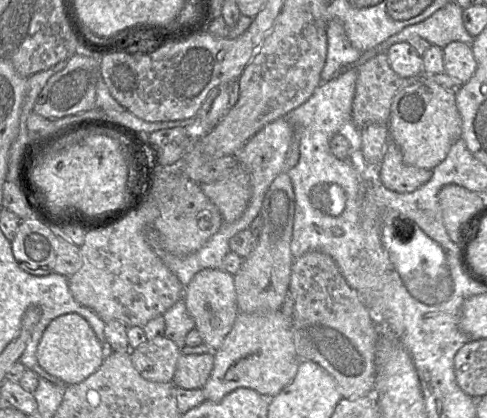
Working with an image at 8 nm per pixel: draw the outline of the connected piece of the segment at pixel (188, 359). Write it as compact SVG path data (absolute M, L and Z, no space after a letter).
M181 352L173 377L173 383L184 389L202 388L214 367L214 354L183 354Z

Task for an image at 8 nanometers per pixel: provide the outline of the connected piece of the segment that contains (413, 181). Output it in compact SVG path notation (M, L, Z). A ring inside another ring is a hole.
M388 139L385 153L377 175L380 182L389 190L410 193L426 184L432 178L433 170L408 164L395 141Z

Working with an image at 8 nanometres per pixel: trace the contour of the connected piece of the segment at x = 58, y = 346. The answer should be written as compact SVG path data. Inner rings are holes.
M77 313L54 318L44 330L37 348L41 367L66 384L75 384L86 379L100 367L106 354L107 348L98 339L91 325Z

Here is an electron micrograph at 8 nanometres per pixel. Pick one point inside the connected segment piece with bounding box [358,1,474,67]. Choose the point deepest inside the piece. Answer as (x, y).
(445, 25)

